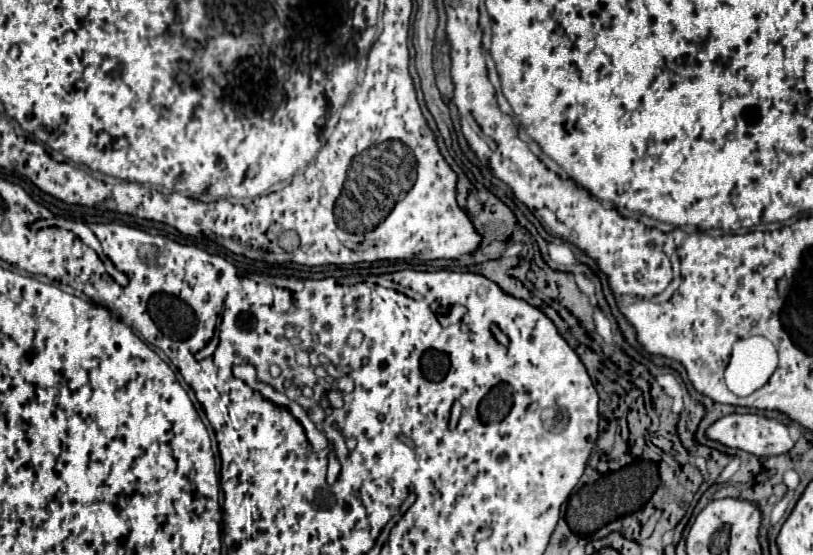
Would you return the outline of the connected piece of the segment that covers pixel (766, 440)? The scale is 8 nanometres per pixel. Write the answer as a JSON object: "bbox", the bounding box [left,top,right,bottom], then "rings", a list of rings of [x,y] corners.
{"bbox":[705,414,793,457],"rings":[[[729,414],[729,416],[723,416],[705,430],[705,436],[709,440],[715,440],[715,442],[723,444],[723,446],[745,450],[745,452],[751,452],[751,454],[759,457],[785,454],[793,448],[793,440],[791,440],[785,424],[781,424],[777,420],[771,420],[771,418],[765,418],[765,416],[757,416],[757,414]]]}

